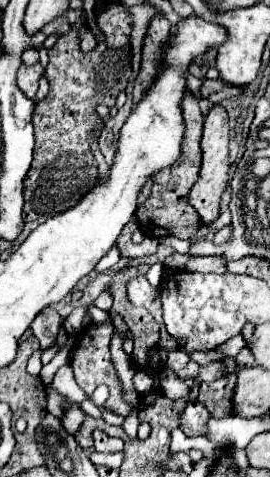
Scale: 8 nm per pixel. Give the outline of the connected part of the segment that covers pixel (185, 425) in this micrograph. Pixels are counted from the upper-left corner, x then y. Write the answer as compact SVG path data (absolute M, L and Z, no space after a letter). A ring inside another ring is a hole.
M189 399L187 407L179 415L179 429L187 437L197 437L197 435L207 435L207 421L211 419L207 407L199 403L197 399Z

